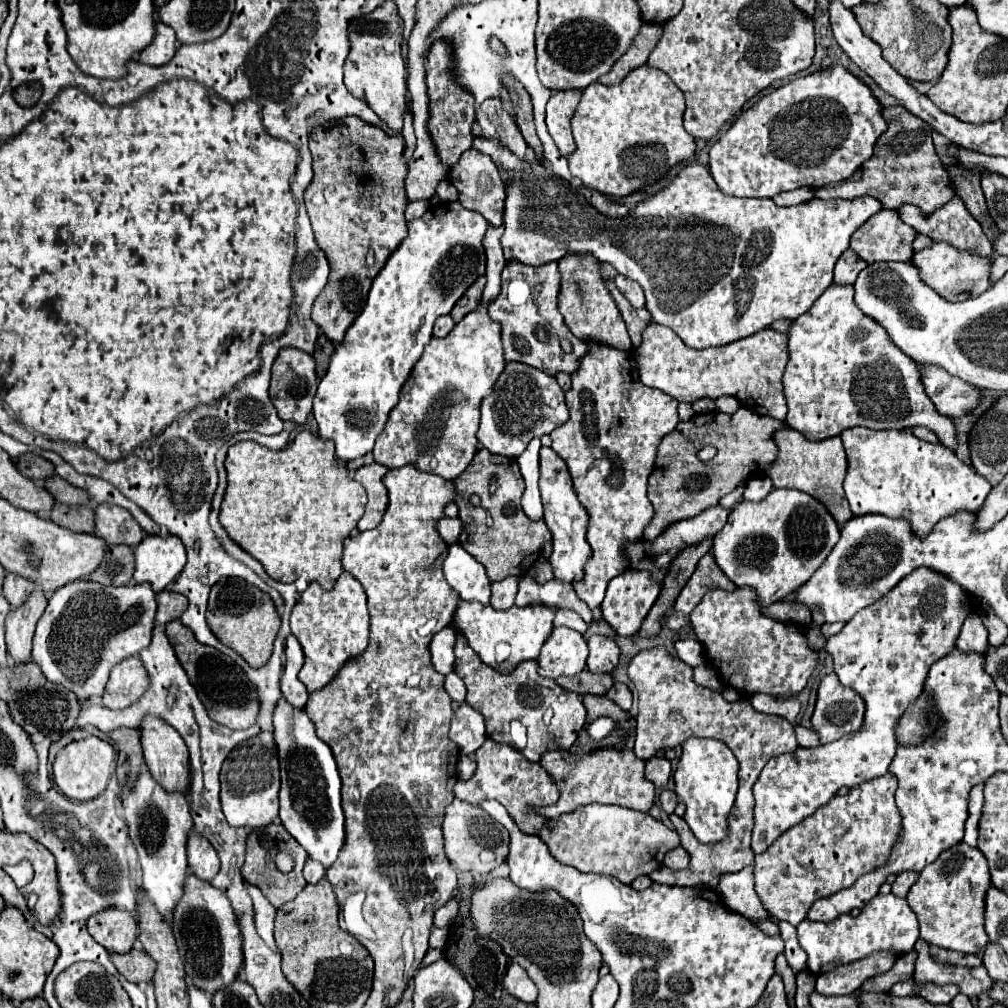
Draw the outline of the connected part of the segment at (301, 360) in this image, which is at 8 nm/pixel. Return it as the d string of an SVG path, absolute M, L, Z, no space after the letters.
M292 347L280 349L280 353L272 365L270 399L272 399L272 403L278 411L278 417L282 421L294 421L298 425L306 423L306 417L312 411L312 399L314 399L316 385L318 385L318 379L316 379L312 355L308 355L300 349L292 349Z

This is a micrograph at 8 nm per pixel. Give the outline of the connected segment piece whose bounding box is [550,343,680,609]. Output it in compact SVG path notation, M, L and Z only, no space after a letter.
M588 343L588 347L588 355L580 359L580 369L572 375L572 389L566 393L570 419L566 425L554 429L550 437L552 449L566 461L578 501L590 517L586 541L592 547L592 557L586 563L584 577L574 583L574 591L590 609L598 609L602 605L610 579L628 569L626 545L640 541L644 527L652 519L652 503L646 497L648 475L654 469L656 449L662 437L674 431L680 419L676 413L676 399L670 399L670 395L664 395L662 391L650 389L640 383L638 367L628 351L618 351L598 343Z

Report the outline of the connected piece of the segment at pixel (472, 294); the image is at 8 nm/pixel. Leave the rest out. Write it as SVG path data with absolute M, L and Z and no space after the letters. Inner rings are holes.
M478 277L478 279L474 281L474 285L468 287L466 295L462 295L462 299L454 305L450 317L452 317L456 323L458 323L464 315L468 315L470 311L474 311L474 309L480 305L482 291L484 291L484 283L486 283L486 279L484 279L484 277Z

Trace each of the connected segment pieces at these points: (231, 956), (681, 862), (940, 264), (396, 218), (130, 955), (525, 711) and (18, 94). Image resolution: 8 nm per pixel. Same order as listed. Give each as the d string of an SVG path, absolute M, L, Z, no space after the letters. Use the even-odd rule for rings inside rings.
M190 873L186 877L184 895L178 901L178 909L174 909L172 925L188 981L192 981L198 989L216 993L238 977L238 971L244 961L242 937L234 909L222 891Z
M674 847L664 857L664 865L670 869L686 869L688 863L690 863L690 855L686 853L684 847Z
M932 243L930 247L916 251L912 259L914 267L918 267L922 281L932 287L946 301L966 301L970 297L982 295L990 287L990 257L980 257L970 251L960 251L950 243Z
M350 115L326 133L320 129L312 131L310 151L314 159L314 179L304 191L304 203L316 243L330 263L330 277L314 301L312 321L322 327L330 341L340 343L346 327L350 327L366 303L370 279L378 275L390 251L406 237L404 139L402 135L390 137L380 127ZM370 251L374 251L374 263L366 265Z
M132 949L124 955L118 955L118 953L110 953L110 955L112 955L110 959L114 967L118 969L118 973L126 977L130 983L150 983L152 981L156 963L144 951Z
M458 635L456 641L454 673L462 677L466 685L466 703L478 709L486 719L486 733L498 743L510 741L510 723L520 721L528 731L528 743L522 753L538 763L548 751L568 751L578 737L578 731L586 723L586 709L582 697L562 687L556 687L552 679L538 675L536 661L524 661L510 675L500 675L496 669L482 663L482 659L468 647L466 639Z
M28 83L28 85L20 85L20 87L14 89L14 99L22 107L36 105L40 95L42 95L42 87L38 83Z

